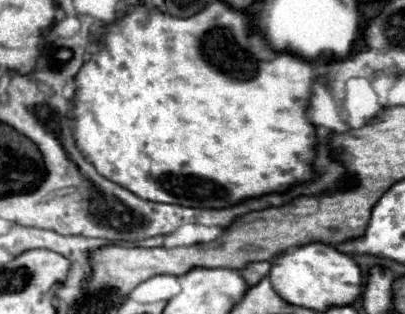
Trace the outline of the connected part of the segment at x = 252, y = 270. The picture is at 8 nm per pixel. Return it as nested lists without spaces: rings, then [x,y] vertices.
[[[275,261],[251,263],[251,265],[247,265],[247,267],[241,271],[241,275],[245,277],[245,281],[247,281],[249,285],[257,285],[257,283],[259,283],[263,277],[267,277],[267,275],[269,275],[271,265],[275,265]]]

